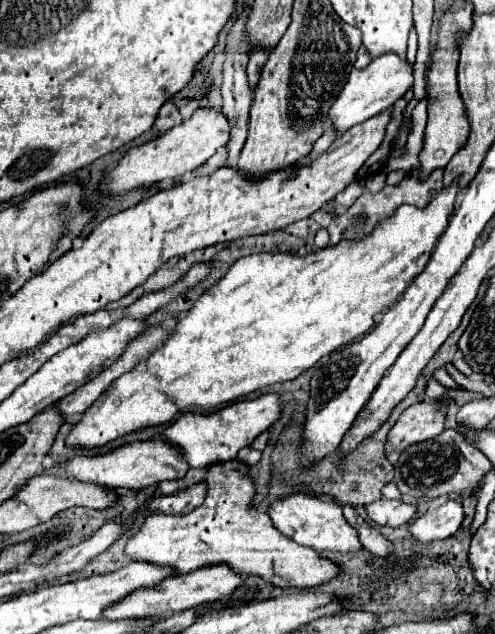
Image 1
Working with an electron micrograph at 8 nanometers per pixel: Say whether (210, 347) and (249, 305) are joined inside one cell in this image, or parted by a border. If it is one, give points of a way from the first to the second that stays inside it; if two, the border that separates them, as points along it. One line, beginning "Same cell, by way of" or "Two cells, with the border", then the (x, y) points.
Same cell, by way of (222, 333)

